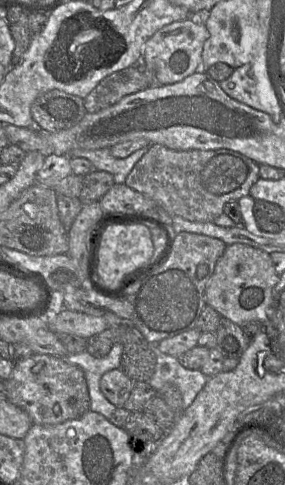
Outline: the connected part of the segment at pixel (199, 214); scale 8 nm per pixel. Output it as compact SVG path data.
M151 144L124 184L154 200L170 216L213 222L223 213L225 203L250 195L251 186L259 178L259 164L233 150L173 150Z

